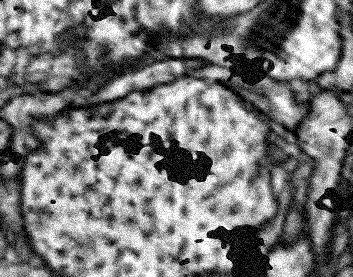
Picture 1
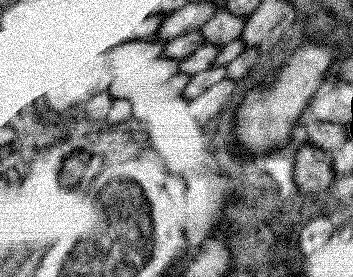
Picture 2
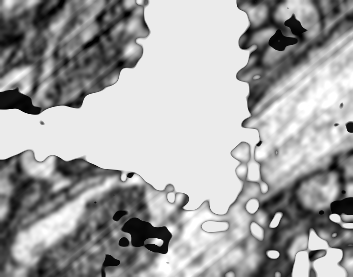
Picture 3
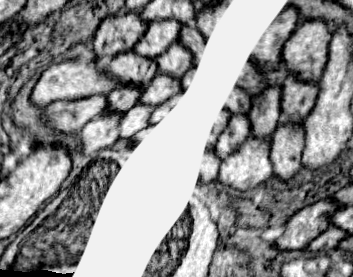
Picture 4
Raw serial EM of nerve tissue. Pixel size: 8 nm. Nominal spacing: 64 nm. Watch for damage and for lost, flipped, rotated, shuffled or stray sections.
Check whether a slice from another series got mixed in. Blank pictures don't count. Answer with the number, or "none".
1

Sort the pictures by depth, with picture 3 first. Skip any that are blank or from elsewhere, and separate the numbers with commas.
3, 2, 4

